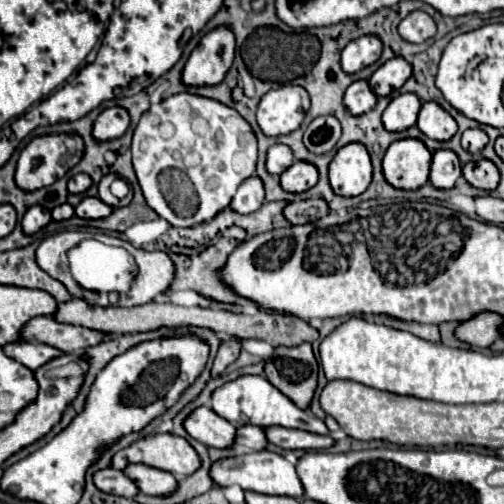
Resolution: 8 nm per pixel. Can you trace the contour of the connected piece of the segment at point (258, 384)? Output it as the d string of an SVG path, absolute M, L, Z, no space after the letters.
M246 375L246 377L238 377L236 381L230 381L222 387L218 387L212 393L212 409L228 419L230 423L240 423L242 419L248 419L248 423L252 425L260 425L260 427L272 427L272 425L280 425L280 427L288 427L288 429L302 429L302 431L310 431L310 433L320 433L326 435L328 429L324 425L324 421L320 421L318 417L314 417L310 411L298 409L286 395L282 395L268 379L258 377L258 375Z

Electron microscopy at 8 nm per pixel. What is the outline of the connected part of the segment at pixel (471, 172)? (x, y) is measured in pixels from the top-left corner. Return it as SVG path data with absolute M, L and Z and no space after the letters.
M488 159L466 163L462 169L462 175L472 187L486 189L486 191L494 191L494 187L498 187L498 181L500 181L500 173L496 165Z

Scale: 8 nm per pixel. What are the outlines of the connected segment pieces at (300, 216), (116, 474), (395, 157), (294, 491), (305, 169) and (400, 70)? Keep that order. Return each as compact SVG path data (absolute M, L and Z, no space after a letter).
M306 199L306 201L294 201L284 207L284 217L290 225L304 225L310 221L320 219L328 213L328 205L324 199Z
M112 467L94 473L94 483L100 491L110 493L110 495L120 495L126 499L132 499L140 493L136 483L124 471L114 471Z
M416 139L394 141L382 159L384 177L396 189L420 189L430 177L430 161L432 155L424 143Z
M258 451L250 455L238 455L238 457L228 457L212 463L212 479L218 487L230 487L230 485L240 485L244 491L256 491L264 495L288 495L296 499L304 499L304 487L298 479L296 467L288 463L282 455L272 453L272 451Z
M296 161L280 175L280 185L288 193L304 193L310 187L314 187L318 181L318 171L314 165Z
M394 57L376 69L368 83L376 97L388 97L392 91L400 89L408 81L410 73L412 73L410 63L404 61L402 57Z

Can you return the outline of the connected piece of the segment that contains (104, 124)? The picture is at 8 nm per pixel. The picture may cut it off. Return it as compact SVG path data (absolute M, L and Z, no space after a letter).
M110 107L110 109L104 109L104 111L96 117L92 135L94 135L94 139L98 139L100 143L112 141L112 139L122 137L122 135L126 133L128 125L130 125L128 113L126 113L122 107Z

